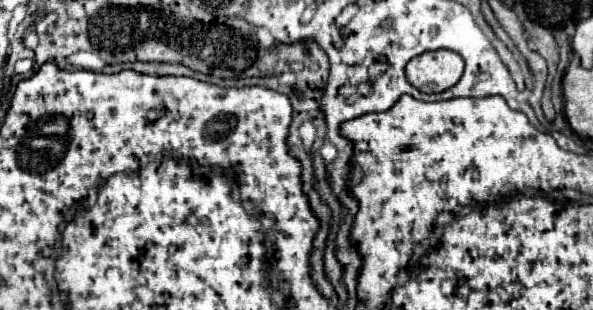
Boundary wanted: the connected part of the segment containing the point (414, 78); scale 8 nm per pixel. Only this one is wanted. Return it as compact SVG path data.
M439 49L413 57L405 67L407 81L423 93L441 93L463 75L463 59L455 51Z

